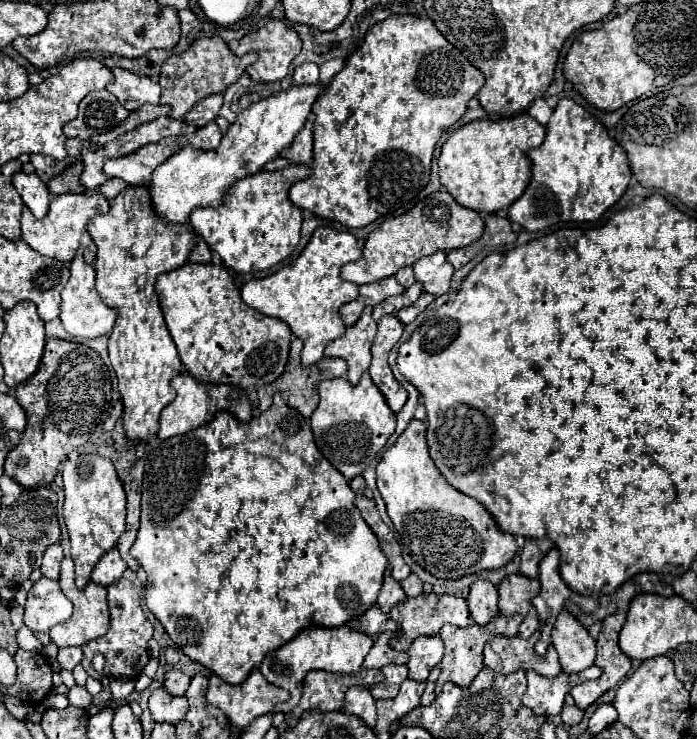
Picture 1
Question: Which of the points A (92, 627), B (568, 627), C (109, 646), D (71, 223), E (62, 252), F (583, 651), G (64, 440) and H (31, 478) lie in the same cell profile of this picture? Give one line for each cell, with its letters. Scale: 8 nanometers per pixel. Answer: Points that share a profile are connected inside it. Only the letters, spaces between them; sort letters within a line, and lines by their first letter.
A
B F
C
D E
G H

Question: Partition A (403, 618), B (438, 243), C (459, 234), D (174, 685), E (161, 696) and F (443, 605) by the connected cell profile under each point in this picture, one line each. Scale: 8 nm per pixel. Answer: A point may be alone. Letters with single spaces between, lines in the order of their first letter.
A F
B C
D
E

